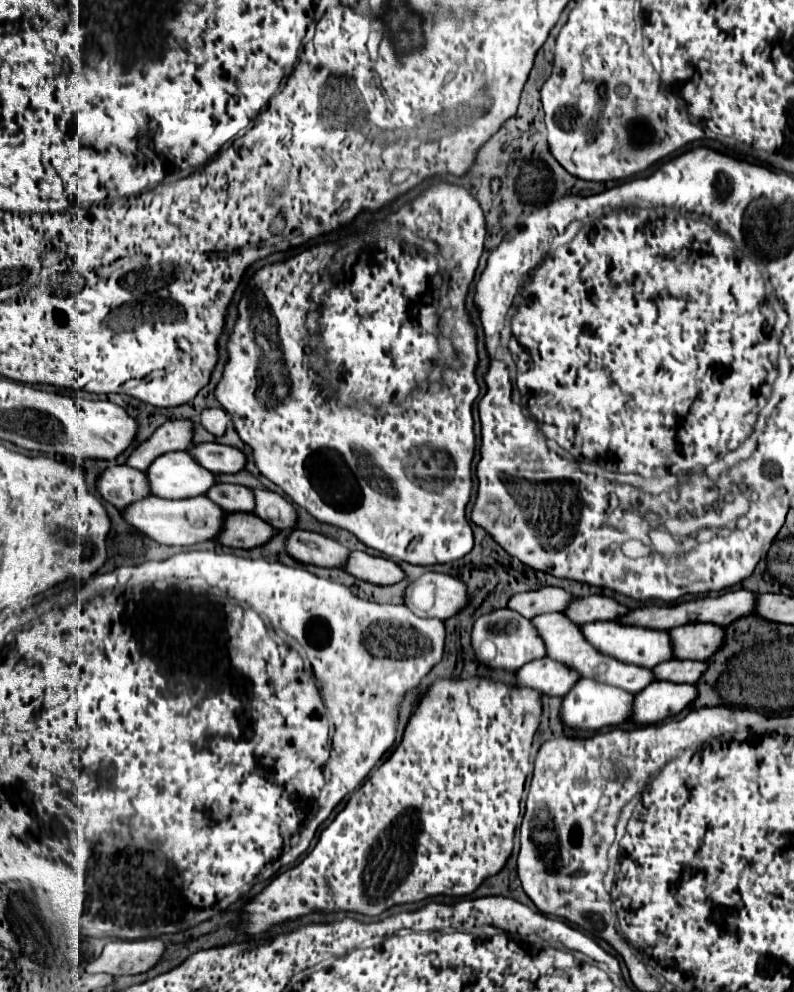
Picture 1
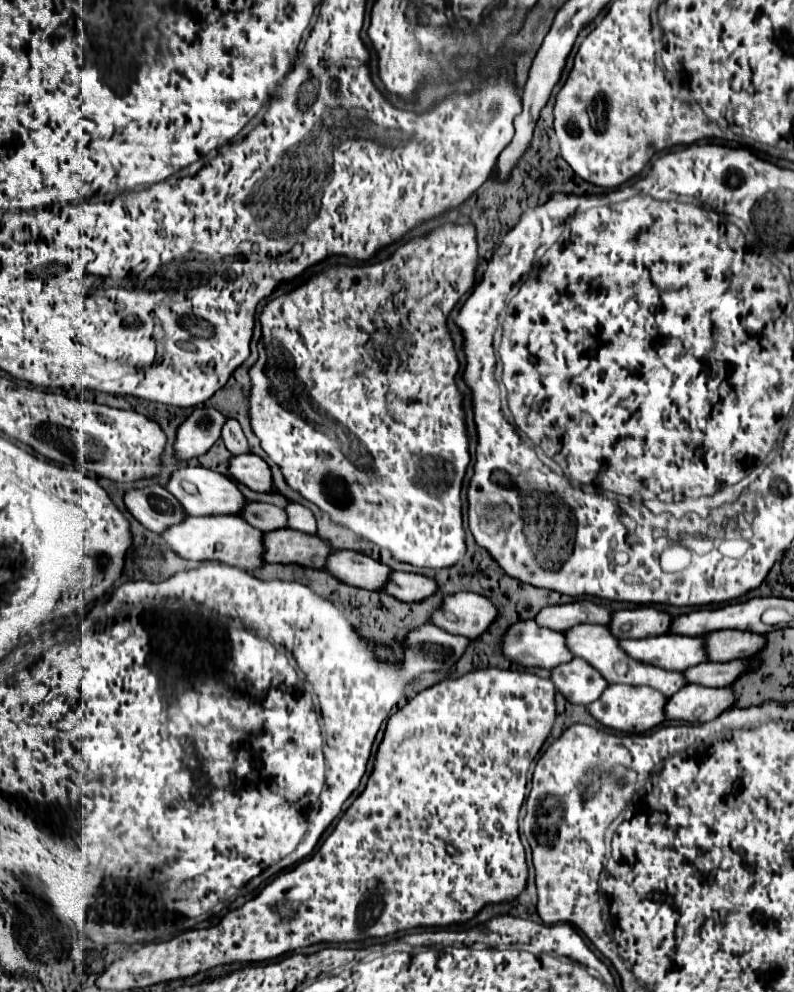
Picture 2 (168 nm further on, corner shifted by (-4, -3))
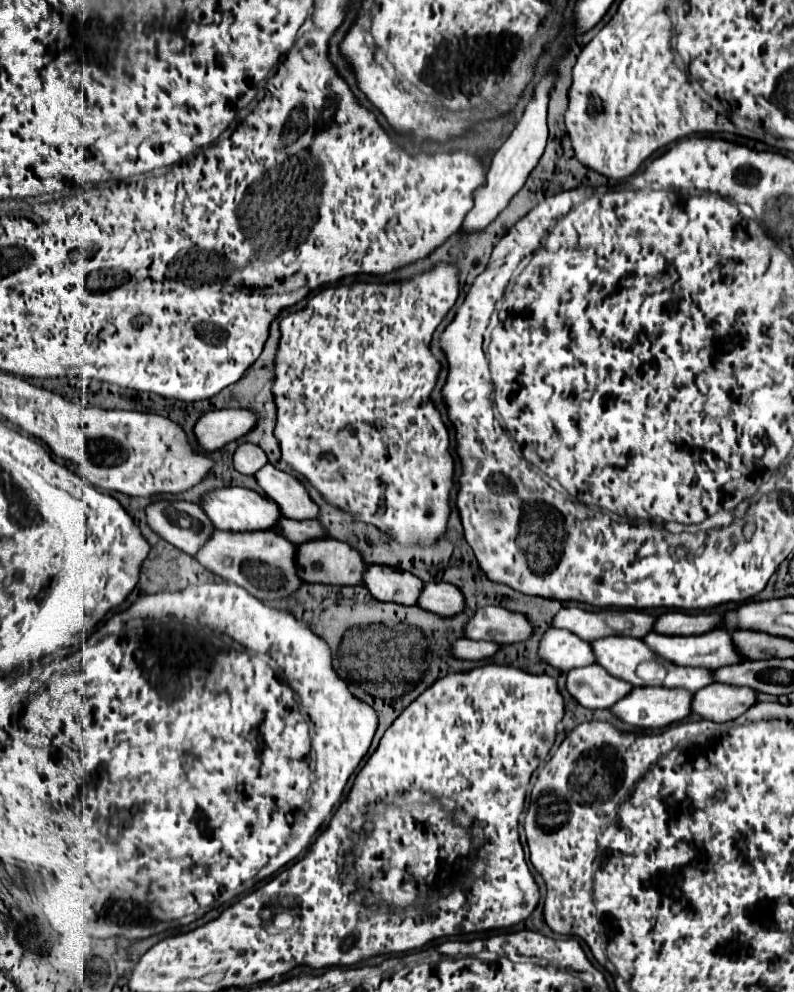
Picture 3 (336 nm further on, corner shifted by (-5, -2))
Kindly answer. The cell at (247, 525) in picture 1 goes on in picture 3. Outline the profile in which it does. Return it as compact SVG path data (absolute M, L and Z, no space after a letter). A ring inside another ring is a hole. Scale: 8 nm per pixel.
M324 538L298 546L298 576L304 582L328 584L328 586L358 586L362 584L364 570L366 570L366 562L358 554L358 550L346 546L346 542Z

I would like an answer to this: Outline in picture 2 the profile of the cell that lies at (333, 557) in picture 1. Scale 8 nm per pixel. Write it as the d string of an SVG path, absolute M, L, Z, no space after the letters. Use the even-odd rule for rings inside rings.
M341 549L329 553L329 559L325 561L325 569L343 583L371 591L379 591L387 583L391 571L387 565L381 565L379 561L363 553L341 551Z

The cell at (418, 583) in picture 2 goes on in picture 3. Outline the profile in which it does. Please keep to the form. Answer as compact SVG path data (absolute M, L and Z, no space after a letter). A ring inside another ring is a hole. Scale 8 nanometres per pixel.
M428 582L420 594L418 604L420 608L430 610L442 618L460 614L466 608L462 592L446 582Z

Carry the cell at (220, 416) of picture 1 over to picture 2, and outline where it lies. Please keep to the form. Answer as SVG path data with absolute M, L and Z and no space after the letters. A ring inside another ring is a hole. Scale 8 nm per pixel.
M227 419L225 427L221 429L221 439L225 443L225 447L233 453L233 455L241 455L241 453L249 453L247 449L247 439L241 431L241 425L237 419Z

